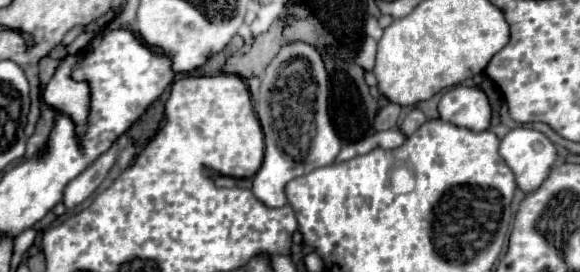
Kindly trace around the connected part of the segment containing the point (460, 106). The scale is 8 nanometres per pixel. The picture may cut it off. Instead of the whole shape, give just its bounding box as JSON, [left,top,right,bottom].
[439,85,491,131]

